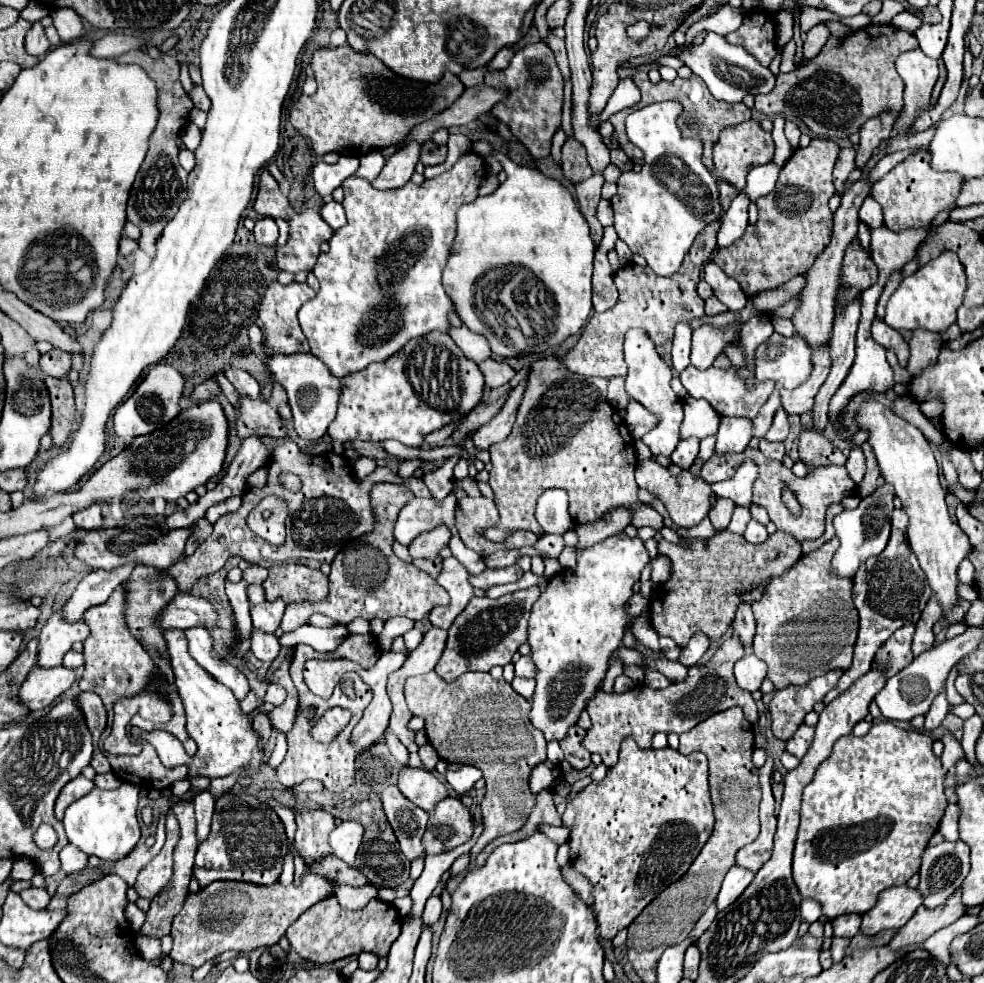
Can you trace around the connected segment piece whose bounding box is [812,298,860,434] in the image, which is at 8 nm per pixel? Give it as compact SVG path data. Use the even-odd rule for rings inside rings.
M860 298L850 302L846 308L842 308L834 318L834 332L830 340L830 352L832 352L832 368L822 384L820 392L816 394L816 402L812 408L814 416L814 430L824 434L828 426L828 404L834 392L844 382L846 374L850 372L854 364L854 342L856 342L856 328L860 320Z

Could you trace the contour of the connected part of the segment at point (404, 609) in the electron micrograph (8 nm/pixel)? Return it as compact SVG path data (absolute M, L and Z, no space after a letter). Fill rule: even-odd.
M376 484L370 496L376 514L374 532L362 536L358 544L346 550L346 554L338 554L334 558L330 572L330 582L334 582L334 586L330 588L330 594L324 602L302 602L290 604L286 608L284 618L280 622L282 630L290 632L298 626L308 624L308 618L316 612L324 612L326 616L336 618L340 624L350 624L354 618L382 618L386 622L394 616L404 616L418 622L428 616L432 608L448 604L448 594L440 584L436 584L434 578L418 570L414 564L402 562L392 552L394 524L400 508L414 498L412 492L404 484Z

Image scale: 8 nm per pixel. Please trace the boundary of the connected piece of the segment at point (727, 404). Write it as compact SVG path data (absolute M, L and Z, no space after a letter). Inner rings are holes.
M688 366L684 372L680 372L680 380L682 386L688 390L688 394L692 398L704 398L712 404L712 408L720 414L720 416L736 416L736 418L754 418L760 410L760 406L768 400L768 396L774 392L774 384L772 382L762 382L756 384L756 388L752 392L746 390L744 382L738 378L736 370L718 370L718 368L708 368L708 370L698 370L694 366Z

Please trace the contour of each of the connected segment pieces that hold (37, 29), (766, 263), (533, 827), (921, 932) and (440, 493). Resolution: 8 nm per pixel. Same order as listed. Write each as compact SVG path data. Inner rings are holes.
M34 22L30 32L26 34L26 50L28 50L28 54L32 54L36 58L42 58L48 52L48 48L50 48L50 42L48 42L48 38L44 34L44 26L40 22Z
M812 138L808 148L796 148L792 158L786 162L786 166L780 170L780 178L776 182L776 188L758 198L758 220L756 224L748 224L744 236L736 240L734 244L726 248L718 248L714 252L714 262L730 276L734 278L746 296L754 296L762 290L772 290L794 278L796 274L804 274L816 260L816 256L828 246L830 234L832 234L832 212L828 208L828 200L836 194L834 180L832 180L832 168L836 162L840 146L826 138Z
M544 790L544 792L536 794L536 806L534 806L534 810L532 810L532 814L530 814L530 818L528 818L528 824L524 824L524 828L518 830L518 832L514 832L514 834L500 836L500 838L496 838L494 842L490 842L490 844L482 850L482 854L476 858L476 866L484 866L486 860L488 860L488 856L490 856L490 852L494 852L500 844L524 840L524 838L536 834L542 824L550 824L550 826L560 826L560 824L562 824L560 816L558 816L558 812L556 812L556 808L554 808L552 792L550 792L550 790Z
M960 890L950 900L946 900L946 904L942 904L934 910L928 910L928 908L920 906L914 912L914 916L906 922L906 926L902 926L896 932L896 936L888 942L888 948L900 950L900 948L908 948L912 944L922 944L934 932L952 924L960 916L964 916L964 912L966 912L966 906L960 900Z
M454 454L454 456L450 456L440 468L436 468L434 472L428 472L428 474L422 476L424 484L428 486L428 490L432 492L432 496L434 496L436 500L444 500L444 498L452 492L452 488L454 488L452 468L454 468L454 464L456 464L458 460L460 460L460 456Z

